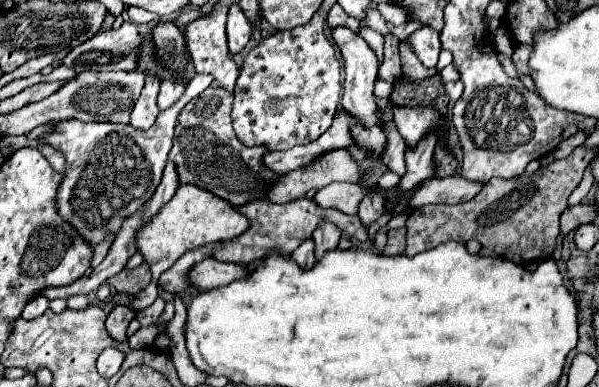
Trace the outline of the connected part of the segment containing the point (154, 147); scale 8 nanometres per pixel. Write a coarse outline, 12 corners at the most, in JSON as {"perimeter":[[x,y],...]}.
{"perimeter":[[193,76],[149,130],[63,120],[59,214],[91,246],[151,198]]}

